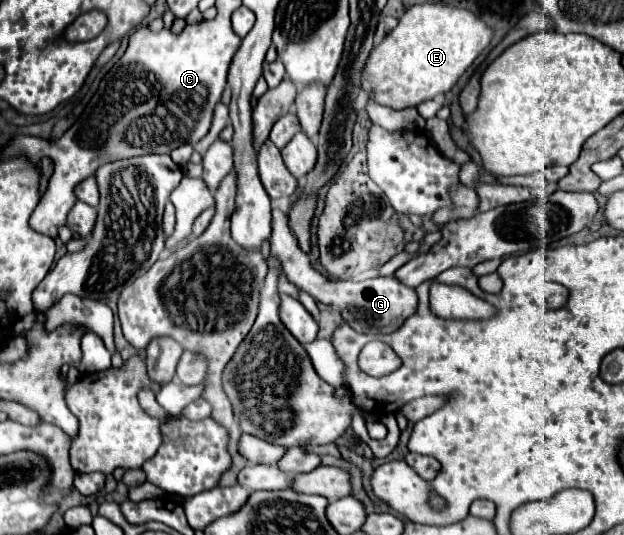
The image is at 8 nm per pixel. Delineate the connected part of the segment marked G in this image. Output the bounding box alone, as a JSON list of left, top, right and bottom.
[272,208,418,334]

